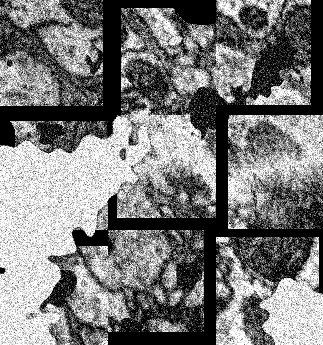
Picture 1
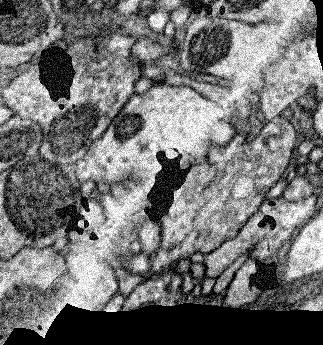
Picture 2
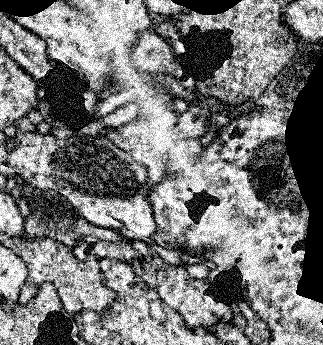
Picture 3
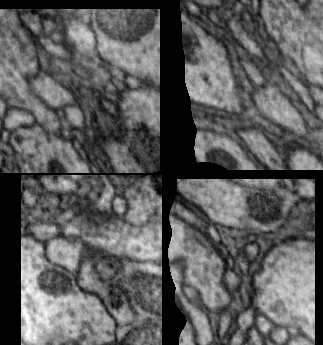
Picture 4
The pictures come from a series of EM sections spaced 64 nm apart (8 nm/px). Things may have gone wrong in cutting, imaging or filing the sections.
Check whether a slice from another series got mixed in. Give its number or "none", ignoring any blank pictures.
3

